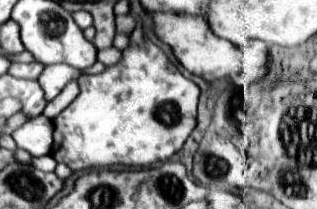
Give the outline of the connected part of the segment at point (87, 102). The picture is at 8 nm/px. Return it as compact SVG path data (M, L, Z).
M146 36L142 44L130 44L122 50L120 62L96 76L82 74L78 82L78 98L52 120L52 156L72 170L164 162L184 146L196 126L198 86L186 80L164 50Z

